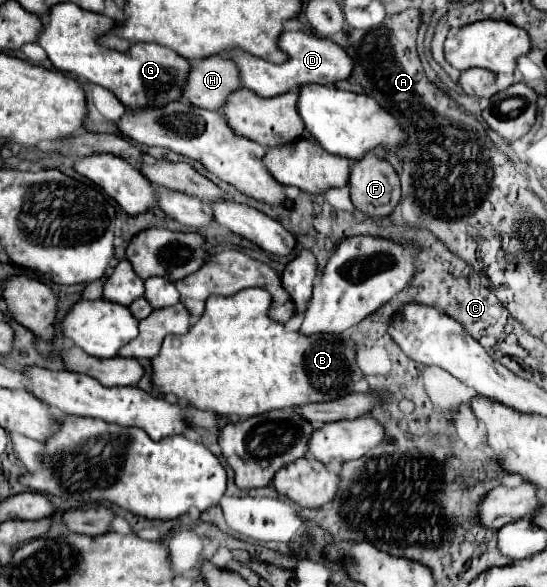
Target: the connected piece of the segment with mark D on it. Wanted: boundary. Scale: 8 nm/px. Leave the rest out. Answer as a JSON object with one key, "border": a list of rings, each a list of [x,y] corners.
{"border":[[[283,32],[279,46],[283,52],[289,54],[289,60],[283,64],[271,64],[271,62],[265,62],[263,58],[247,56],[241,50],[225,54],[225,58],[231,58],[239,66],[241,84],[245,88],[253,90],[259,96],[267,96],[267,98],[285,94],[289,90],[295,90],[297,86],[305,86],[305,84],[333,86],[339,80],[349,80],[349,76],[353,72],[353,60],[347,56],[347,52],[339,44],[335,44],[327,38],[311,36],[305,32]]]}

